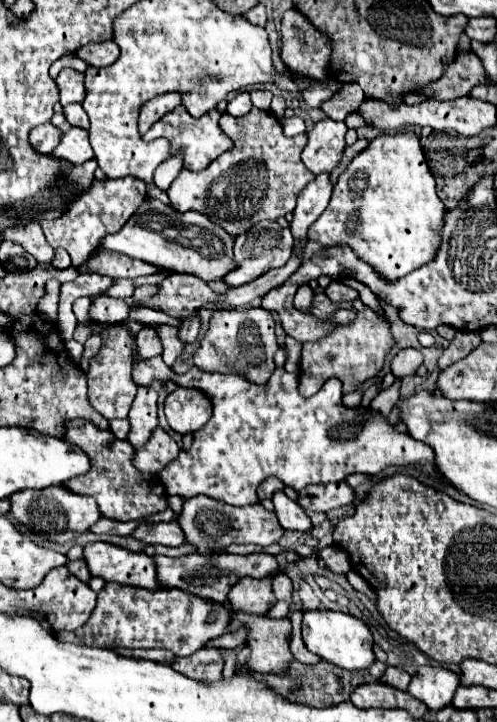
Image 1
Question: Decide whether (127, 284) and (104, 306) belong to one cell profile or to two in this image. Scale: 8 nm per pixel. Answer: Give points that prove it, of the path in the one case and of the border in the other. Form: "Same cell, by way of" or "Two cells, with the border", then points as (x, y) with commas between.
Two cells, with the border (105, 293), (111, 297), (116, 297), (119, 299), (130, 301)

